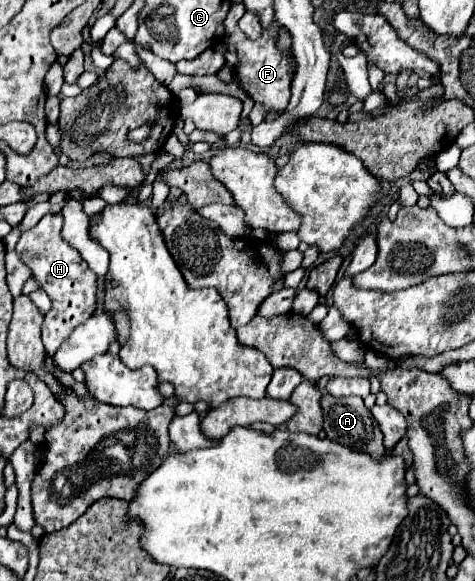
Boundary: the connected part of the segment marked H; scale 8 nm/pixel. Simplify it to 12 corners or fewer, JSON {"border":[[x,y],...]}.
{"border":[[48,214],[16,244],[52,300],[50,356],[96,308],[96,274]]}

